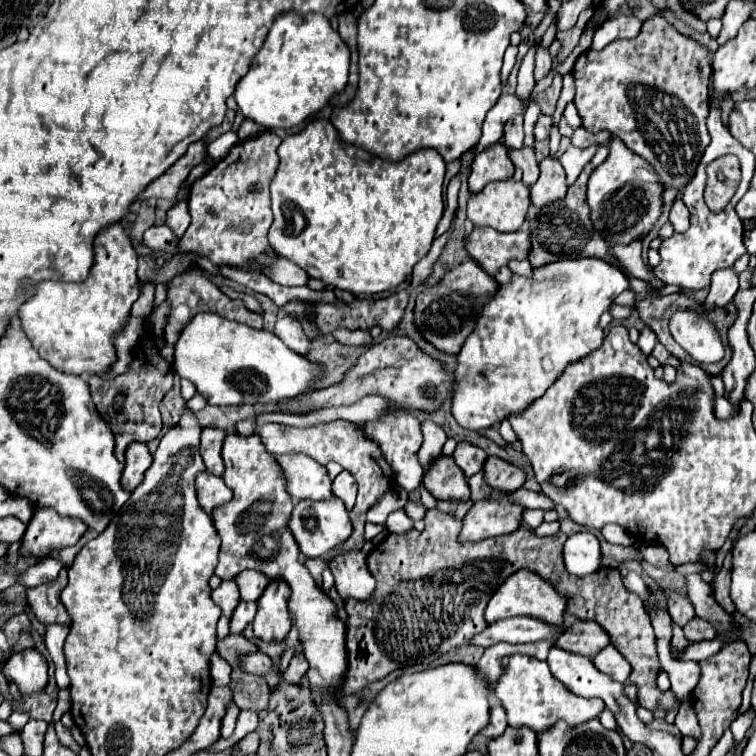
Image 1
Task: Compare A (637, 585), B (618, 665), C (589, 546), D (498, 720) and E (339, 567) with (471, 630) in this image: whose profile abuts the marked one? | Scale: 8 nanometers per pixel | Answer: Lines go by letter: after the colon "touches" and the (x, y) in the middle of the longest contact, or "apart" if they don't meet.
A: touches (633, 592)
B: touches (625, 659)
C: touches (564, 563)
D: apart
E: touches (375, 584)

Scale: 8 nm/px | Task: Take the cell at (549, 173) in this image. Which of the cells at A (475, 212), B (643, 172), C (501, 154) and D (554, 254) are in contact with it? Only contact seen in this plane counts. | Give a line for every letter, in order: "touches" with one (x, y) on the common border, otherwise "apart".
A: touches (528, 195)
B: apart
C: apart
D: touches (557, 200)

